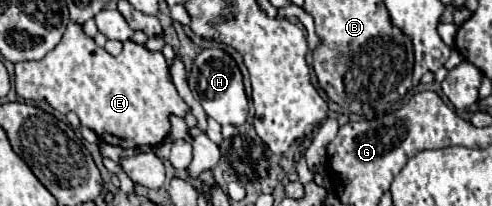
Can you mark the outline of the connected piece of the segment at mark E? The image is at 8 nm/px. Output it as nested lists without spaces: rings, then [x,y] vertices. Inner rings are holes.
[[[74,21],[68,23],[62,41],[40,61],[20,61],[16,63],[16,93],[22,99],[46,101],[60,113],[76,113],[80,123],[92,129],[102,141],[110,145],[120,145],[122,149],[140,147],[140,145],[158,145],[170,131],[170,115],[186,117],[190,107],[178,95],[168,63],[160,51],[150,51],[146,45],[138,45],[134,41],[124,41],[124,49],[120,55],[110,55],[104,47],[98,47],[92,37],[82,31],[82,25]]]

